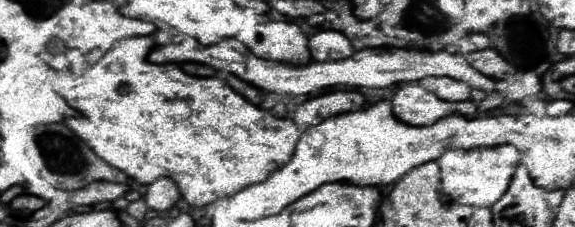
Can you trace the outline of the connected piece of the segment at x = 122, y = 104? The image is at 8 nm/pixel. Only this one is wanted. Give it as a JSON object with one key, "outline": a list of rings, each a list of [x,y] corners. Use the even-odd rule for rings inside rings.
{"outline":[[[147,35],[121,39],[83,75],[59,73],[53,81],[55,91],[69,107],[79,111],[79,117],[65,119],[65,125],[101,159],[145,185],[159,177],[171,177],[193,207],[205,207],[217,201],[217,197],[227,197],[243,187],[261,183],[271,171],[277,171],[291,159],[291,151],[295,151],[301,135],[291,119],[273,117],[269,111],[251,105],[219,77],[193,77],[177,63],[151,63],[147,55],[153,47],[155,41]]]}

